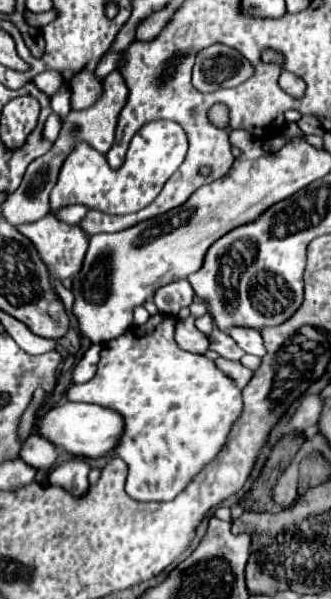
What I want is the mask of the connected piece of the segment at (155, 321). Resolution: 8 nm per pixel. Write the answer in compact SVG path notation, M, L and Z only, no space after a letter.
M151 315L147 323L135 325L117 339L103 343L101 361L97 373L89 383L71 385L67 391L67 401L95 403L117 411L123 417L123 435L119 445L107 457L119 457L127 463L129 475L125 491L137 501L171 501L181 493L195 475L215 459L215 455L225 445L225 439L241 415L241 391L235 383L217 369L217 365L205 355L195 355L181 351L173 341L177 317L173 315Z

